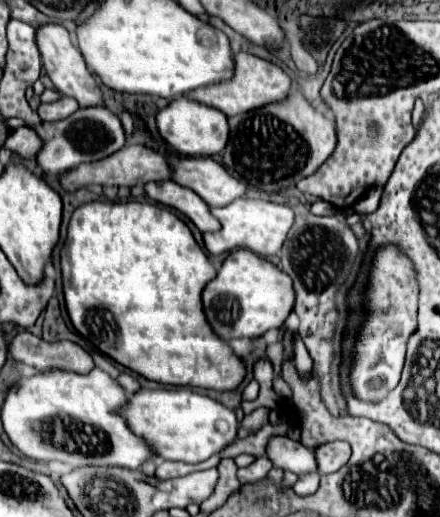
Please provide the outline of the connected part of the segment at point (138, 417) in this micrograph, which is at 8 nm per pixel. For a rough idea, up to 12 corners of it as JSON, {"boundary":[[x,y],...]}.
{"boundary":[[190,388],[140,390],[128,426],[198,464],[238,438],[236,412]]}

